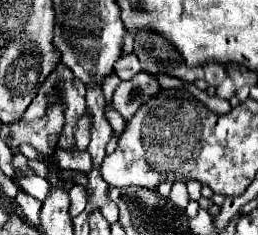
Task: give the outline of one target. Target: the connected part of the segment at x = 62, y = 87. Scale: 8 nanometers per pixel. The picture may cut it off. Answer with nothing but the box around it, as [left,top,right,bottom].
[23,62,87,150]

